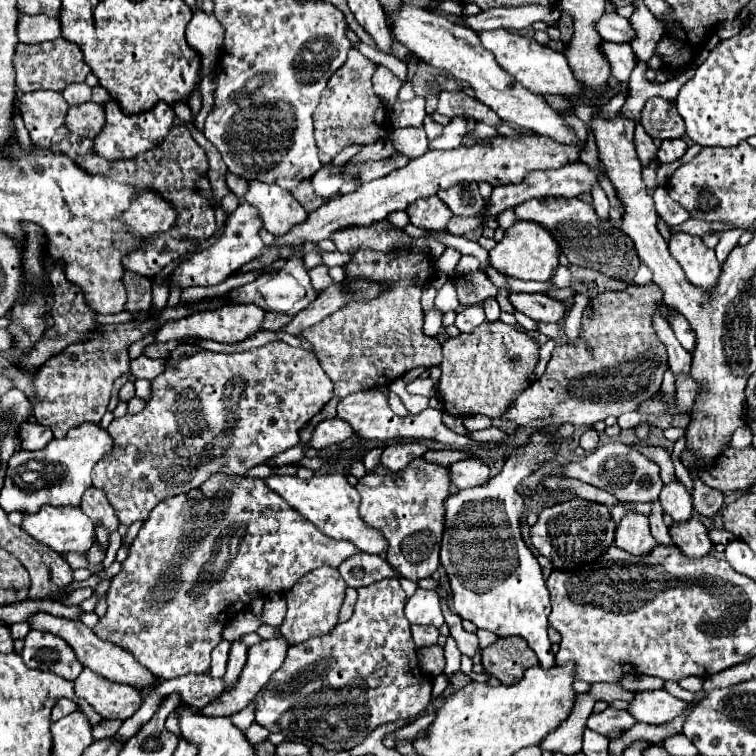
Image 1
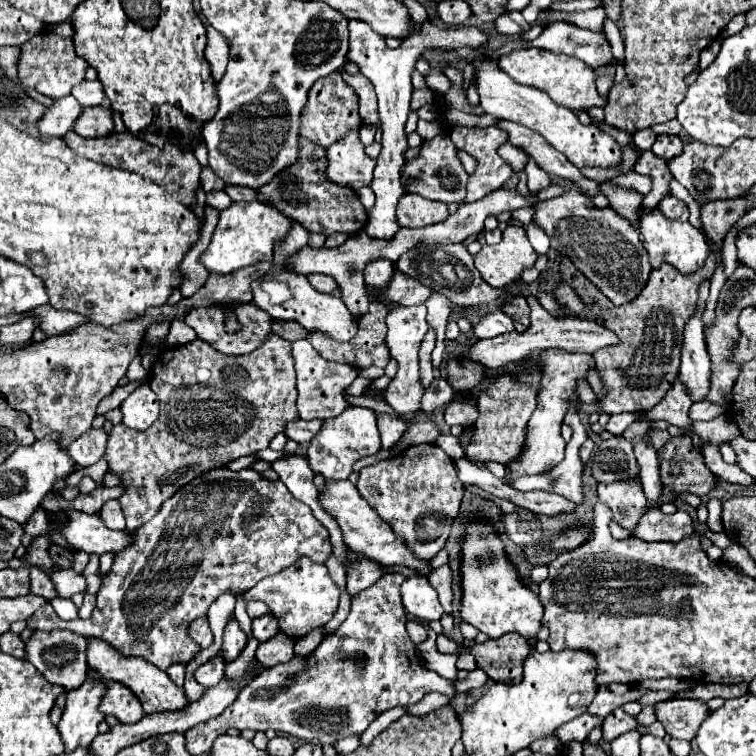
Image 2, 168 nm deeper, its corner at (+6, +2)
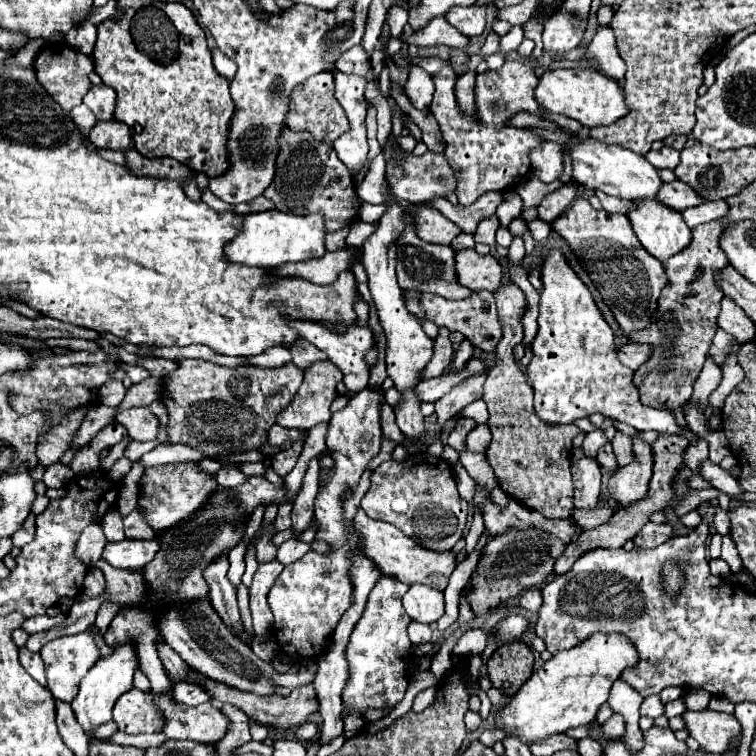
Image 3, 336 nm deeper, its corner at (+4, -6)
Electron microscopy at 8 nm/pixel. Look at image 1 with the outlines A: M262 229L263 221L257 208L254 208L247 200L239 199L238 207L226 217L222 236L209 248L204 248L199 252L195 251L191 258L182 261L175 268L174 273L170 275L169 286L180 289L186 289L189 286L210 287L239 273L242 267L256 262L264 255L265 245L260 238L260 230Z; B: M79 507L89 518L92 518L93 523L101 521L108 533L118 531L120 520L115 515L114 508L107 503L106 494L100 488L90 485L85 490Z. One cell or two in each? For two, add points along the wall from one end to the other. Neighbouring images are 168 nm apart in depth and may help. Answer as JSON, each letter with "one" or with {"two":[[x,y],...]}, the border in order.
{"A":"one","B":"one"}

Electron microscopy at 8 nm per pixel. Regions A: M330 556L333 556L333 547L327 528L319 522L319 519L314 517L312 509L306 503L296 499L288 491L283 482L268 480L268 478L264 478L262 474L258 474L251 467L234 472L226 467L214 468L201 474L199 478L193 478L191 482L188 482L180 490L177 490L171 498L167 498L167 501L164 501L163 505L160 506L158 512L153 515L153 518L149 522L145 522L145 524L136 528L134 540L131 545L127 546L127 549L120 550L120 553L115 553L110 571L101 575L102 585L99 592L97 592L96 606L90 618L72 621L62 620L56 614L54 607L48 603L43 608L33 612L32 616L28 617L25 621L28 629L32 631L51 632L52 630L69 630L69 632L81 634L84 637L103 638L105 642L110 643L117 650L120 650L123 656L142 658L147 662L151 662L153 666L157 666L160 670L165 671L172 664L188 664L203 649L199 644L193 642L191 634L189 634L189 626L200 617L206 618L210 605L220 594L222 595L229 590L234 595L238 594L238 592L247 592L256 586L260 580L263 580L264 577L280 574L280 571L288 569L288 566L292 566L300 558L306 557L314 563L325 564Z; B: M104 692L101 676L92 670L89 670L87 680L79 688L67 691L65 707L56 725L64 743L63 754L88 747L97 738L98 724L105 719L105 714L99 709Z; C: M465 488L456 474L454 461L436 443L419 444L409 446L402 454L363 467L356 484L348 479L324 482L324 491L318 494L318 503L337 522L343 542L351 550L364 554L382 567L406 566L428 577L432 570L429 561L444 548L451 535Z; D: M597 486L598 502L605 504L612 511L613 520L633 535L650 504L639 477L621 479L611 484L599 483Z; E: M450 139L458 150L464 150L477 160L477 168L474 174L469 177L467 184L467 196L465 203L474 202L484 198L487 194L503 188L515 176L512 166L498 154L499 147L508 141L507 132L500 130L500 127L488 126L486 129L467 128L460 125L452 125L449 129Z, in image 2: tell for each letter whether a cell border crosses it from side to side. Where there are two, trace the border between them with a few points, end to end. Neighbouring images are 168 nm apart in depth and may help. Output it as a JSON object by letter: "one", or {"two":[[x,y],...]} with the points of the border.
{"A":"one","B":"one","C":{"two":[[355,484],[357,491],[403,544],[417,557],[428,561]]},"D":"one","E":"one"}

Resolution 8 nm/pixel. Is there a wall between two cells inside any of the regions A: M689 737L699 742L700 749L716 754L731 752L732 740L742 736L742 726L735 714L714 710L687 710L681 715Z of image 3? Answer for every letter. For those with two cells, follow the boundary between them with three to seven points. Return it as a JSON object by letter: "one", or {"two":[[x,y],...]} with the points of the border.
{"A":"one"}

